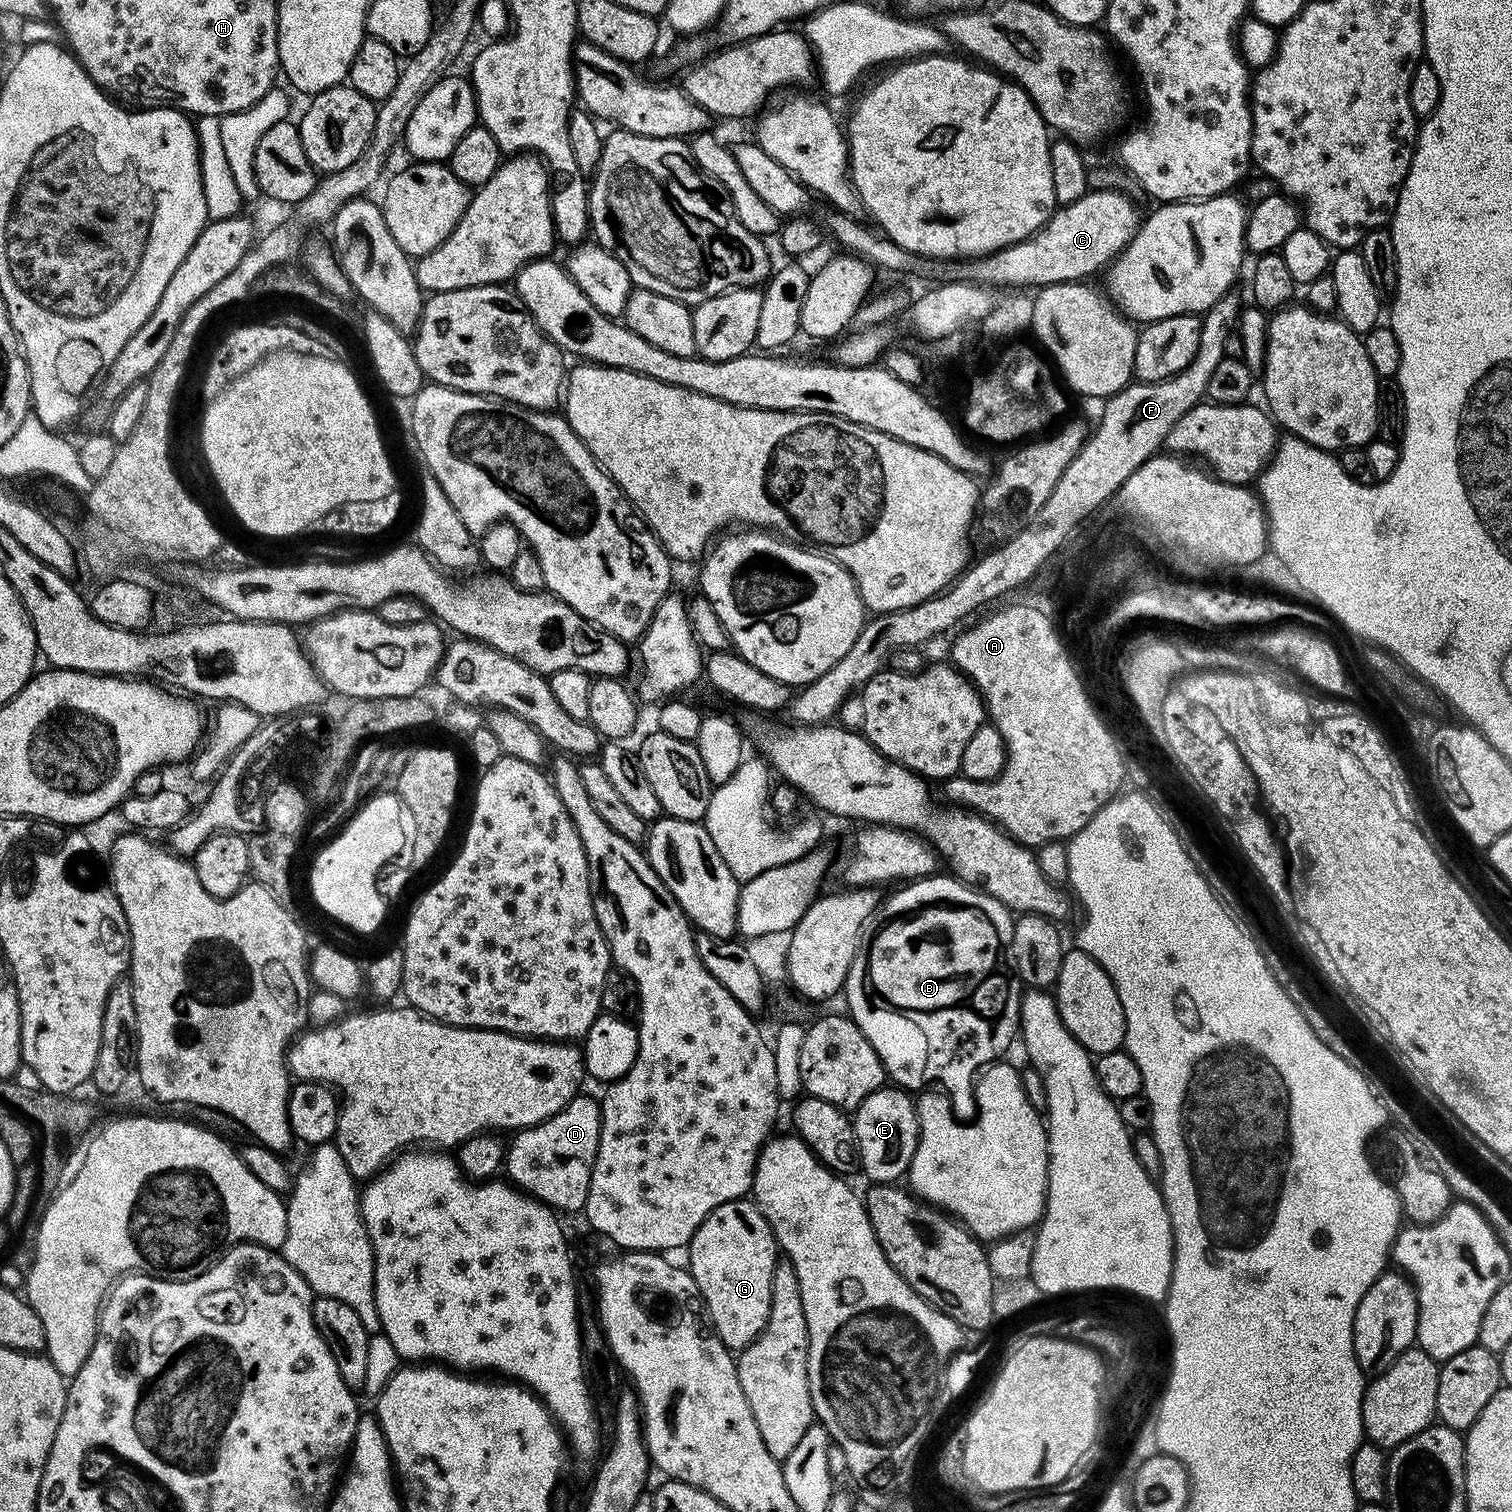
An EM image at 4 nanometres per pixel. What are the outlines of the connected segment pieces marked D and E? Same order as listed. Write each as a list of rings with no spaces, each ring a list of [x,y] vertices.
[[[577,1094],[563,1110],[533,1128],[515,1133],[507,1149],[507,1179],[533,1200],[548,1205],[557,1213],[579,1213],[588,1200],[592,1167],[600,1141],[600,1104],[585,1094]]]
[[[896,1086],[879,1088],[874,1094],[870,1094],[854,1110],[852,1125],[856,1131],[856,1145],[860,1151],[861,1173],[869,1176],[872,1184],[890,1184],[900,1179],[907,1173],[916,1153],[916,1147],[920,1141],[920,1119],[916,1113],[916,1100],[907,1091]]]

